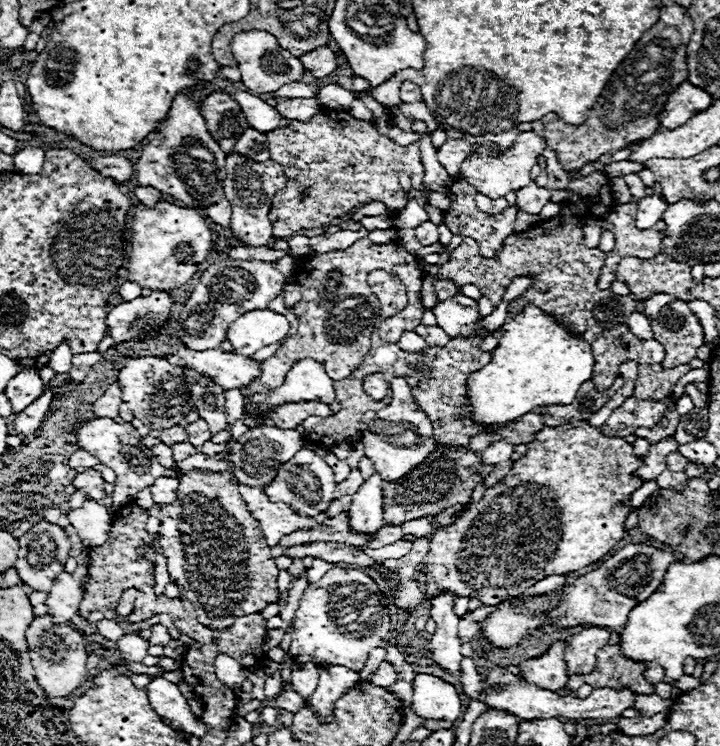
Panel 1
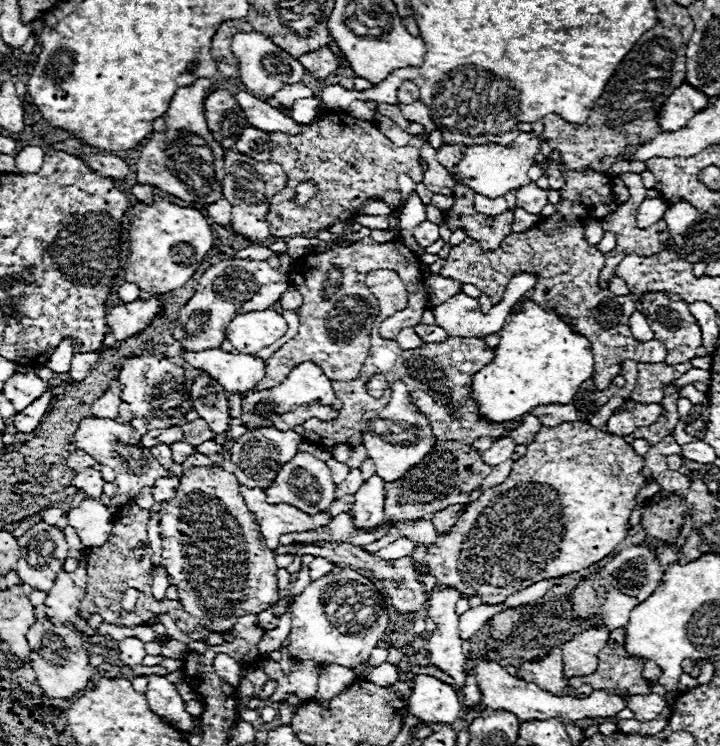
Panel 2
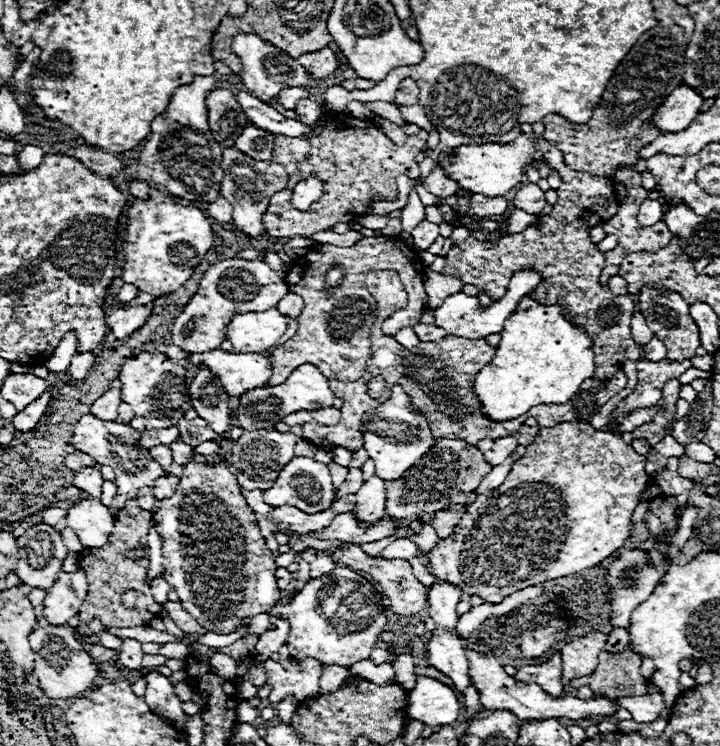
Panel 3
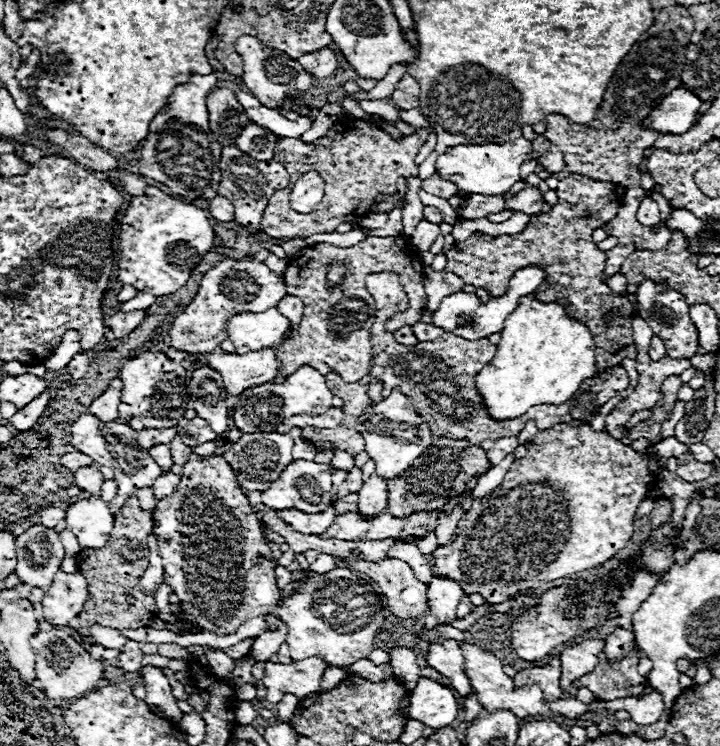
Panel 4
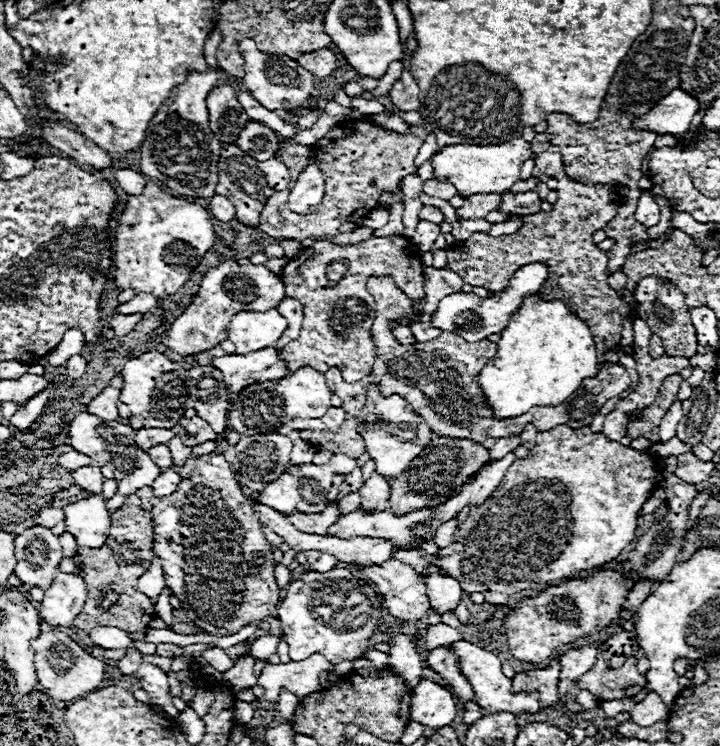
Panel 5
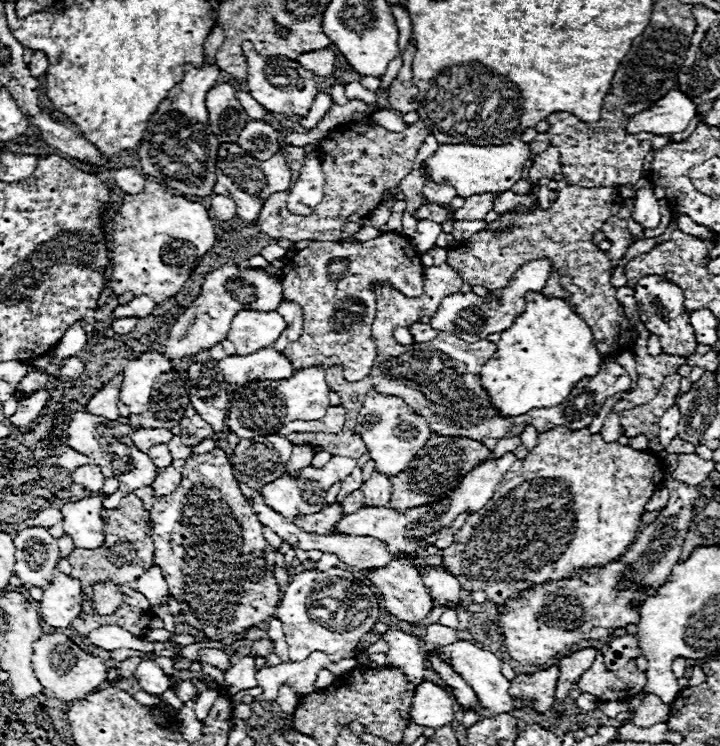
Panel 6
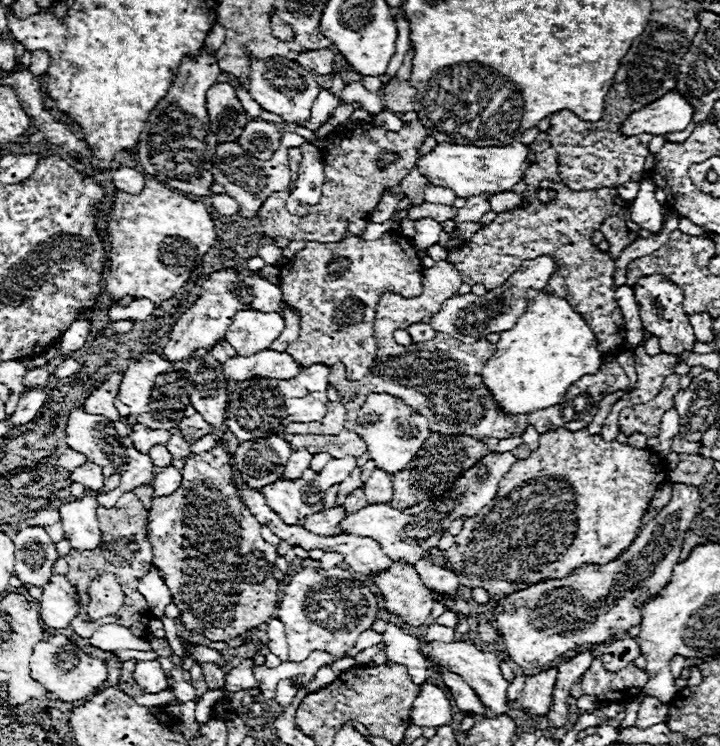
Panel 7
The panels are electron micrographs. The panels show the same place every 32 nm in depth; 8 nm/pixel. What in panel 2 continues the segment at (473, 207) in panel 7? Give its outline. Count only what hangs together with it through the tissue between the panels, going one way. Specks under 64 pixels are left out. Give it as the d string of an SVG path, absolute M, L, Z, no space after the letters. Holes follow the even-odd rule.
M482 194L474 196L474 208L480 210L480 214L484 214L484 216L498 216L498 214L508 210L506 200L502 196L500 198L488 198Z

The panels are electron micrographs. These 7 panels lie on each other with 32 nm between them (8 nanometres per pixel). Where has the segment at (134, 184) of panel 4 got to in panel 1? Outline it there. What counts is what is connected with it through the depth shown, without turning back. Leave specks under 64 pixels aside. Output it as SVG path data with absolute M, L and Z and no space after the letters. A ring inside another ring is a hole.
M136 186L134 194L146 206L154 206L154 202L158 202L158 198L160 198L160 192L156 188L150 188L150 186Z

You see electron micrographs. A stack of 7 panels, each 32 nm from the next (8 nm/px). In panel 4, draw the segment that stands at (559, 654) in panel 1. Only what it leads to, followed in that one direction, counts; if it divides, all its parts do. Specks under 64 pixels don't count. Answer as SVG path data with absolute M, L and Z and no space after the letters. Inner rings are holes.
M554 656L544 668L526 668L514 676L514 686L540 686L544 700L554 702L562 696L560 692L560 658Z

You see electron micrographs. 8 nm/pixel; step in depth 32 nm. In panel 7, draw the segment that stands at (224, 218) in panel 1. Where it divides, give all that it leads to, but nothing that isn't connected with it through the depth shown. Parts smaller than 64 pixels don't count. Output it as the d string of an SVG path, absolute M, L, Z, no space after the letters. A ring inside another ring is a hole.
M214 194L212 196L212 206L222 216L232 216L232 214L238 212L238 204L230 196L226 196L226 194Z

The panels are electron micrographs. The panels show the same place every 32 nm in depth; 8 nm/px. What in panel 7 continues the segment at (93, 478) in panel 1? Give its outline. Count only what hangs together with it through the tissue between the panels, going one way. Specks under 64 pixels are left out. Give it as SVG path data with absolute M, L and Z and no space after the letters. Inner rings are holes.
M86 462L82 466L78 466L72 472L72 480L84 484L90 490L100 490L104 486L104 476L102 476L102 466L94 464L94 462Z

